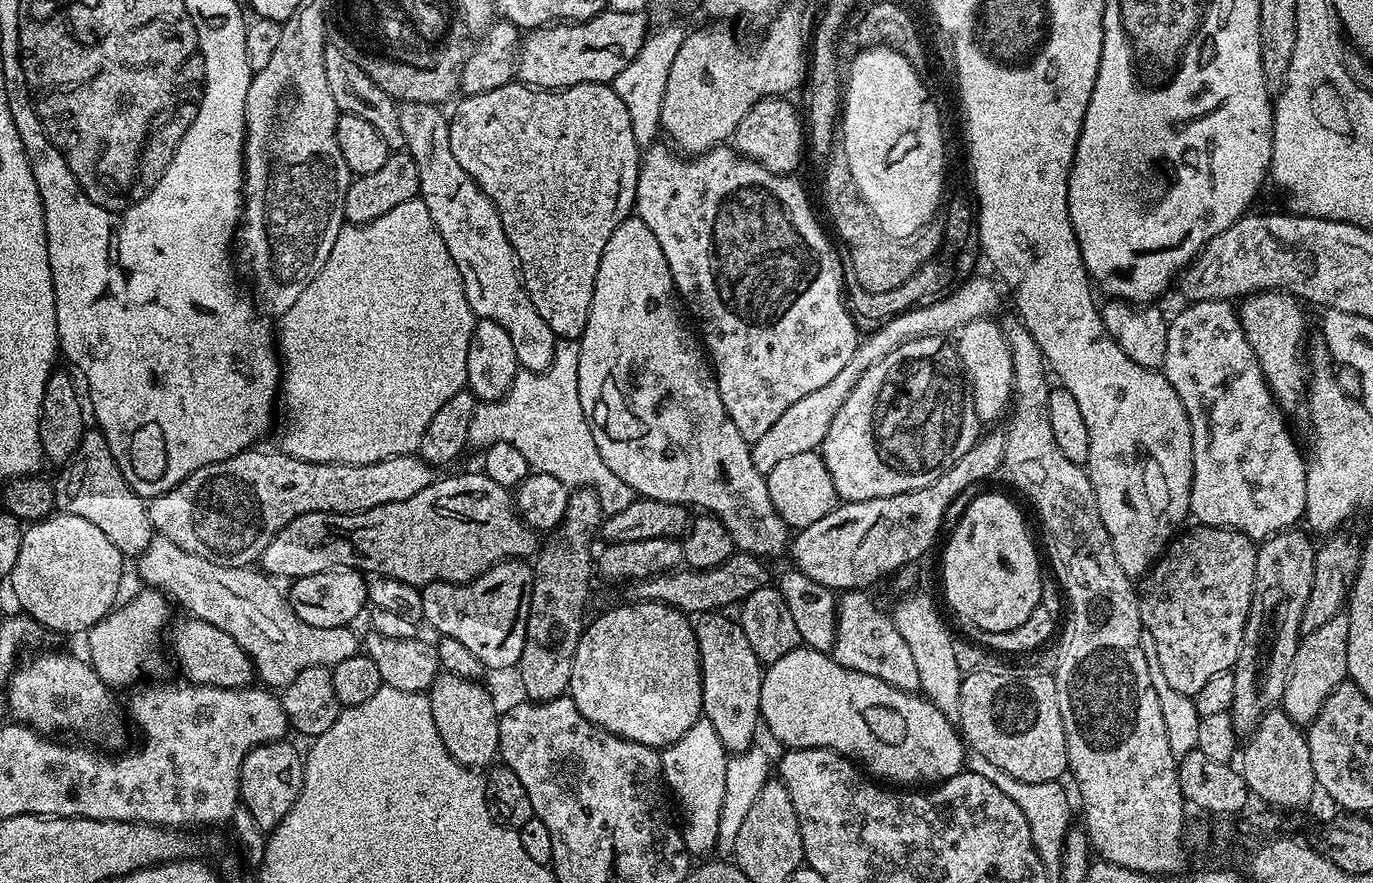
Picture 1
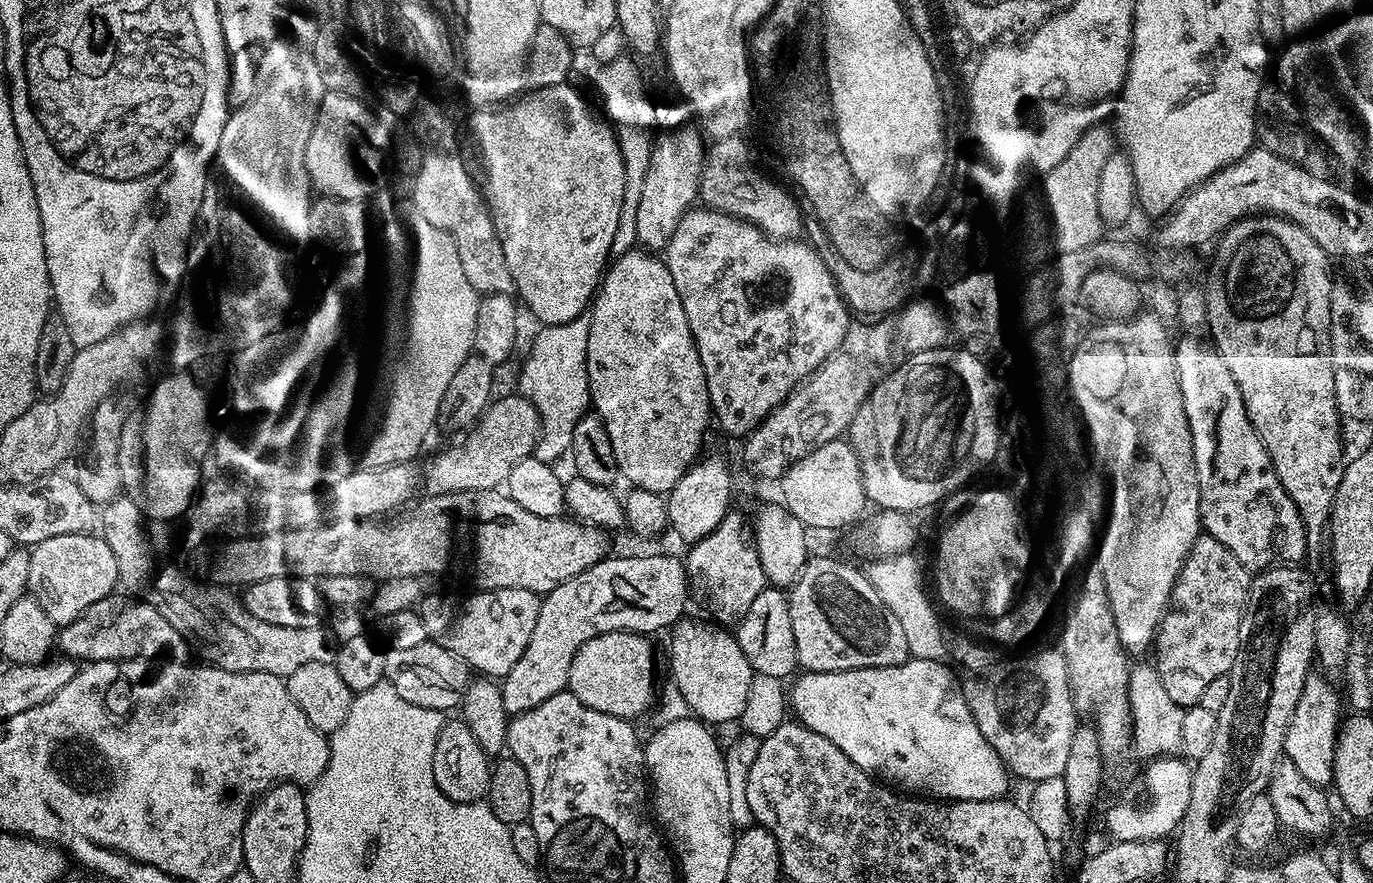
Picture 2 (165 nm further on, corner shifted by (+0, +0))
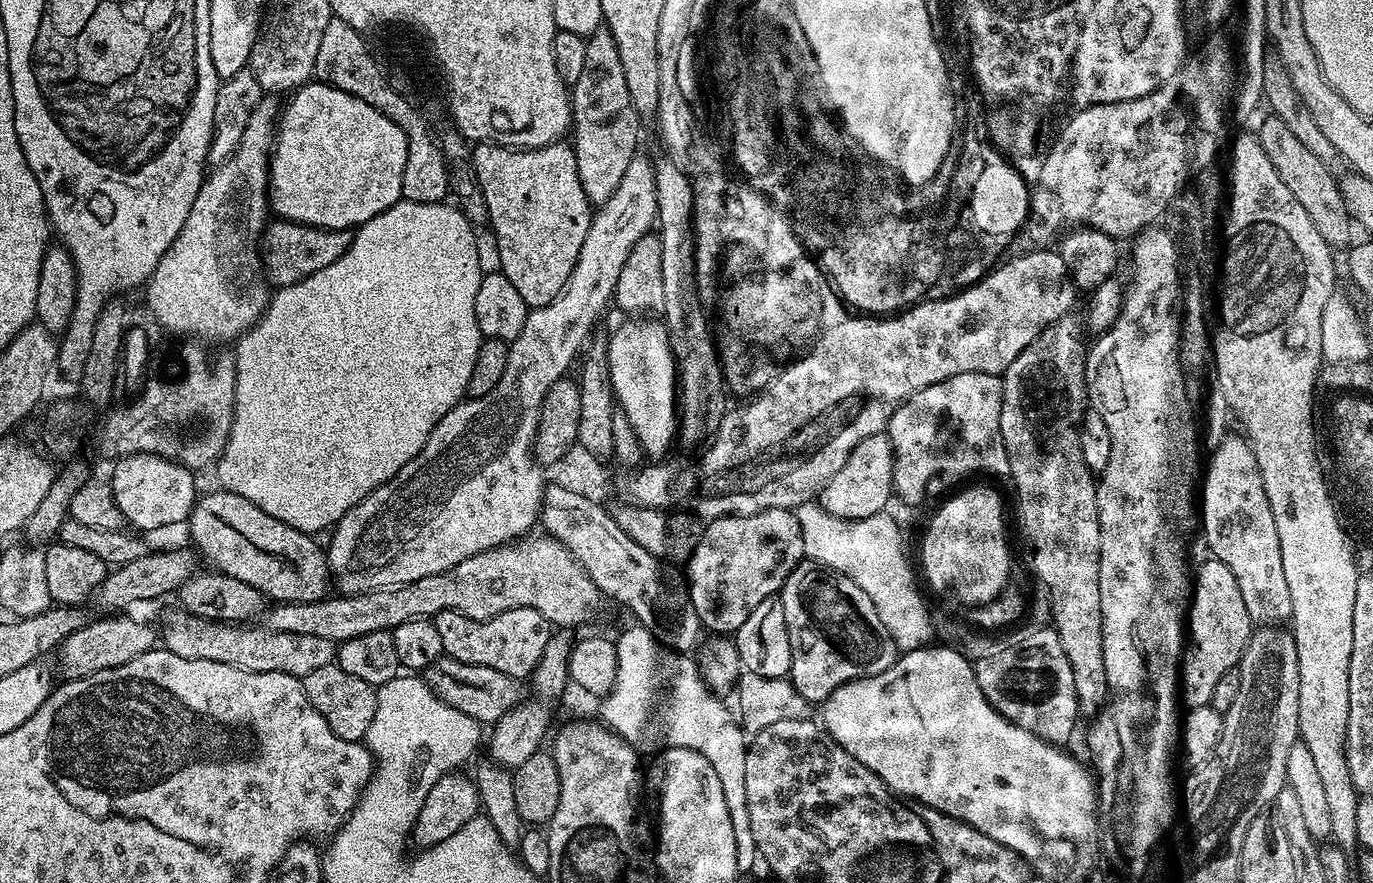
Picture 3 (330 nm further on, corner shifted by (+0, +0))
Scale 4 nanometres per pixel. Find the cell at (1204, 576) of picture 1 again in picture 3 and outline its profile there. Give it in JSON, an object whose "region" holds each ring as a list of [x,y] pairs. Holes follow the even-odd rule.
{"region":[[[1208,558],[1200,569],[1195,569],[1190,607],[1186,612],[1186,647],[1180,661],[1178,692],[1188,708],[1212,703],[1214,686],[1218,686],[1222,674],[1239,665],[1253,631],[1250,614],[1246,614],[1246,602],[1242,602],[1242,590],[1238,590],[1238,581],[1230,566]]]}

